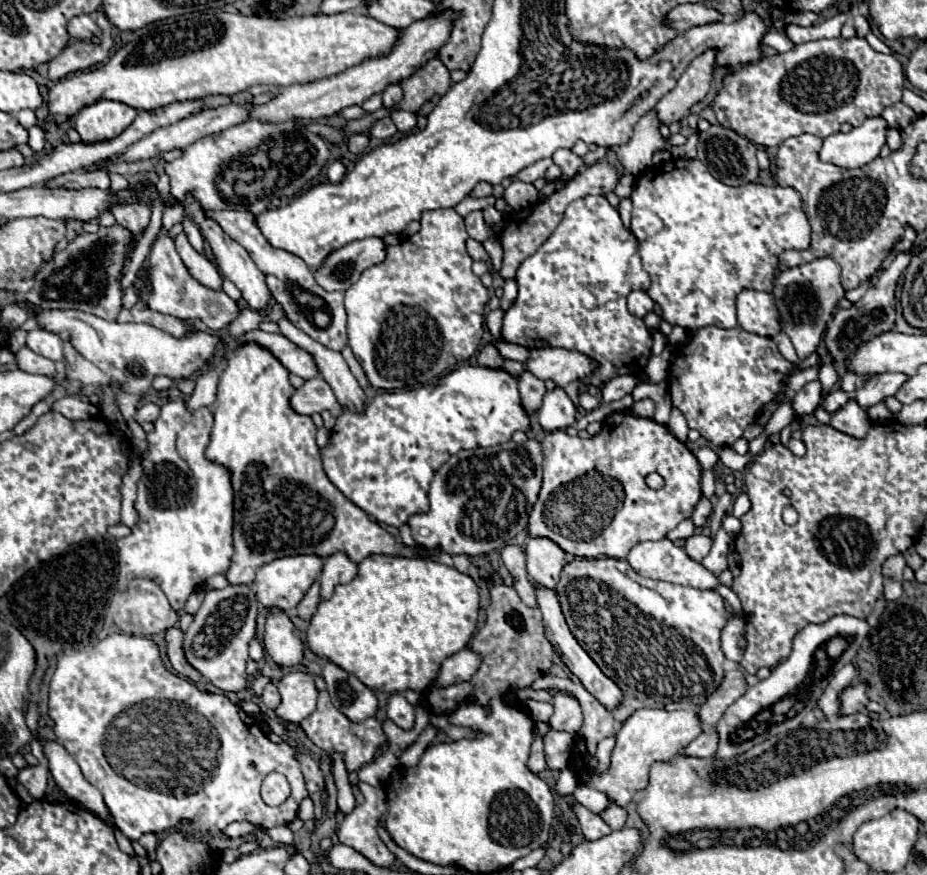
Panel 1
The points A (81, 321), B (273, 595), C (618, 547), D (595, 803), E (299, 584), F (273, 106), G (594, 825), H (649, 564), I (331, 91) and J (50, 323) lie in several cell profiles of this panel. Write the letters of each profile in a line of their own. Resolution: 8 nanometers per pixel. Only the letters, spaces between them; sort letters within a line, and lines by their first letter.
A J
B E
C
D
F I
G
H

